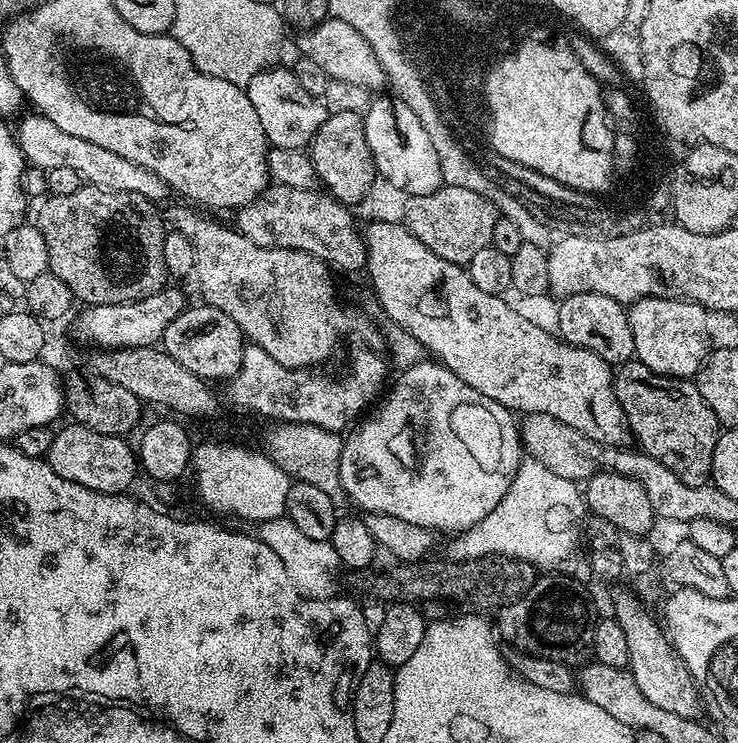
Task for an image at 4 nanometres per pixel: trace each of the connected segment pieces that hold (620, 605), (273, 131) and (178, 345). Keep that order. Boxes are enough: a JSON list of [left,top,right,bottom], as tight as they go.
[[611,590,702,720],[246,66,329,150],[162,302,245,382]]

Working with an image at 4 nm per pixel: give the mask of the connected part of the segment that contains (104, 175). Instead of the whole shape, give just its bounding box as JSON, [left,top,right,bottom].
[14,114,170,202]

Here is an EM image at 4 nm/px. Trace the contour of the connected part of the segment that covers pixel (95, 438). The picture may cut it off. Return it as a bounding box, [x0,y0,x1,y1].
[46,422,138,494]

